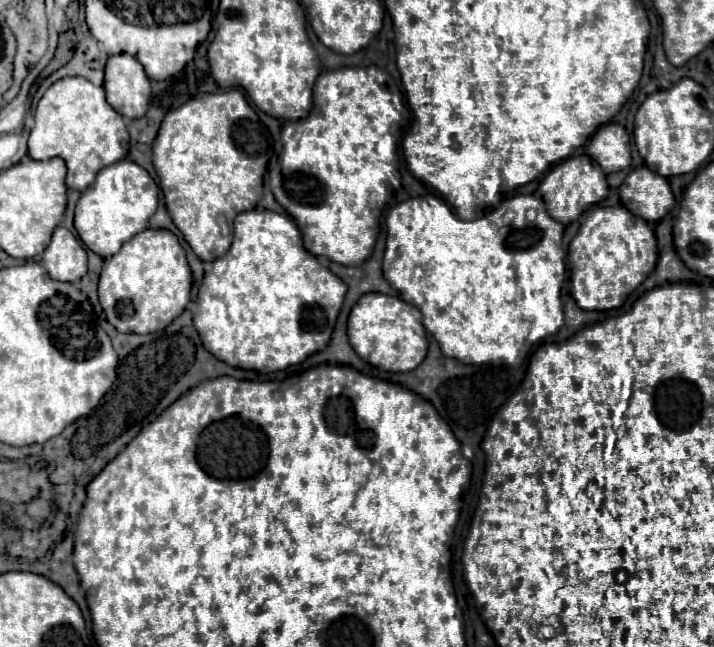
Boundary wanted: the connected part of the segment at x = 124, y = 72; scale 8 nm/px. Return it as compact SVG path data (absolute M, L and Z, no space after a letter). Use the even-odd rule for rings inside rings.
M127 53L113 55L105 67L107 103L127 119L139 119L147 113L151 83L143 65Z

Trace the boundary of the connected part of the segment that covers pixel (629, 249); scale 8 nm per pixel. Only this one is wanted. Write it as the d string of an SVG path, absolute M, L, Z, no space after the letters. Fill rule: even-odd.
M623 205L591 207L569 245L571 289L577 305L585 311L609 311L623 305L627 295L637 289L655 269L657 241L651 225L629 213Z

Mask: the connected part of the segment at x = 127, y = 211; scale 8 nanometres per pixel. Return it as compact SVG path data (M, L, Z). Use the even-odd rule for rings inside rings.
M117 161L99 171L95 183L81 193L75 207L75 229L87 249L101 257L115 255L125 241L147 229L149 217L157 211L159 187L151 175L133 161Z

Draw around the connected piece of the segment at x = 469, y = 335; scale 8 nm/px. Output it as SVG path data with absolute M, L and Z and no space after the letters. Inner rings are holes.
M423 195L415 199L407 199L399 205L395 205L387 213L387 245L383 255L383 275L385 279L399 291L403 301L409 301L409 305L417 305L417 309L423 313L423 325L425 329L437 339L443 355L465 361L469 365L481 365L481 363L493 363L493 365L521 365L523 359L529 353L529 347L541 341L547 335L553 335L563 325L563 305L561 305L561 283L565 279L565 253L561 249L563 241L563 225L555 219L551 219L545 211L545 203L541 197L535 195L515 195L505 199L485 217L475 221L463 221L459 219L443 197L437 195Z

